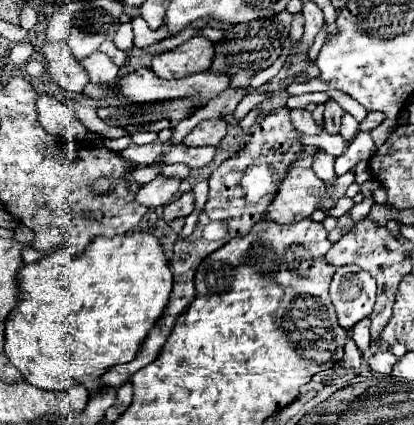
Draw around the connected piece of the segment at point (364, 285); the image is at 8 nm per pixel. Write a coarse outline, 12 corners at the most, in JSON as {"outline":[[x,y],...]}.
{"outline":[[342,266],[330,284],[340,326],[370,316],[376,282],[358,266]]}

